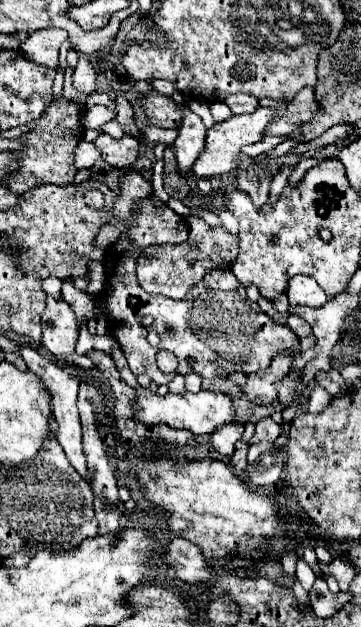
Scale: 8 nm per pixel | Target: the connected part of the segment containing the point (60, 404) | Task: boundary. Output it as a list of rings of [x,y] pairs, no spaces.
[[[20,348],[20,356],[24,358],[24,362],[28,364],[28,368],[40,376],[44,380],[44,384],[48,386],[50,392],[54,392],[54,414],[58,420],[58,434],[56,440],[62,444],[70,464],[78,470],[78,474],[82,478],[86,478],[86,460],[84,460],[84,452],[82,452],[82,428],[80,428],[80,420],[78,420],[78,408],[76,408],[76,398],[78,398],[78,380],[74,376],[68,374],[66,368],[56,366],[52,360],[44,358],[42,354],[38,354],[32,348]]]

